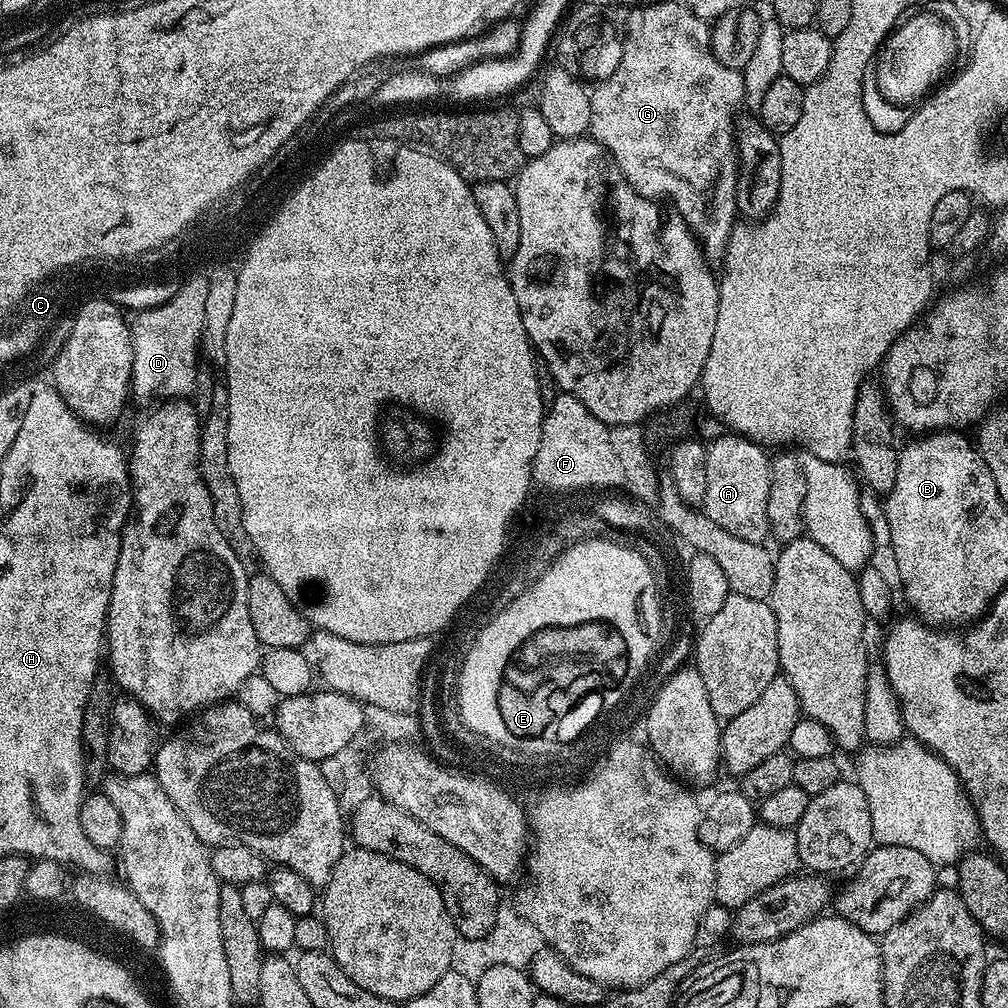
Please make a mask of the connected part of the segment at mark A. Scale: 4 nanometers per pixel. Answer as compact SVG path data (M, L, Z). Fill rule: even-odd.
M724 434L707 445L706 498L702 510L722 530L730 530L742 542L764 544L770 531L767 520L767 499L770 495L769 453L745 436Z

